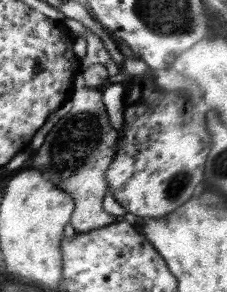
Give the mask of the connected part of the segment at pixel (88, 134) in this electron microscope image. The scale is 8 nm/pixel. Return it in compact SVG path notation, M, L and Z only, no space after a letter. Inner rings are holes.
M82 71L76 74L75 88L70 97L72 108L48 132L34 157L26 161L26 169L42 171L42 175L46 175L44 178L70 194L75 203L75 213L70 217L69 223L77 233L100 229L117 221L117 216L106 213L103 201L108 190L106 169L110 167L114 153L118 151L116 143L119 131L107 113L102 92L86 86L82 75Z

